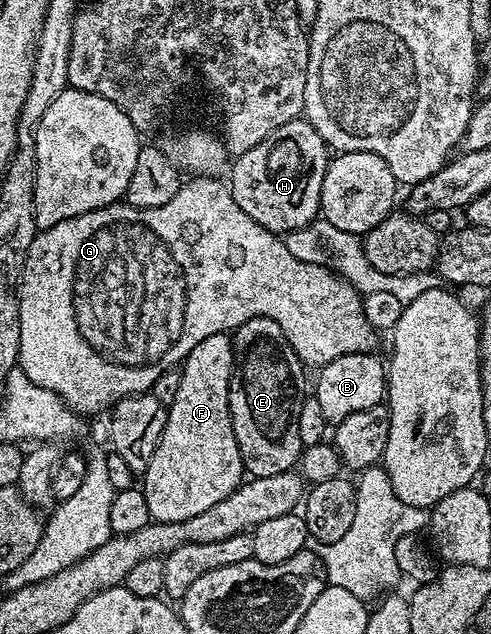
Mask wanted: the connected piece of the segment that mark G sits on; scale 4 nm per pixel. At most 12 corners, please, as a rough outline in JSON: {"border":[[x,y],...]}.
{"border":[[216,176],[39,231],[18,368],[81,416],[269,318],[377,349]]}

